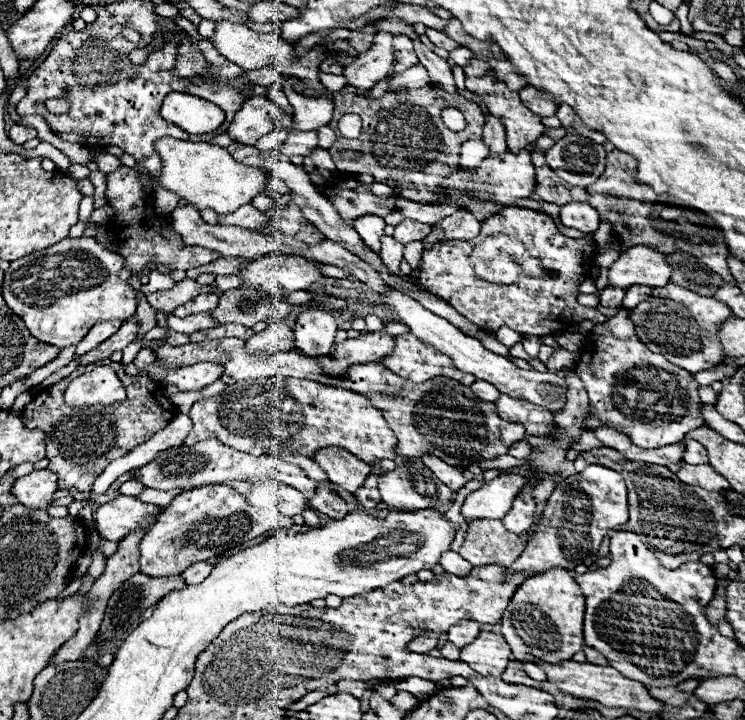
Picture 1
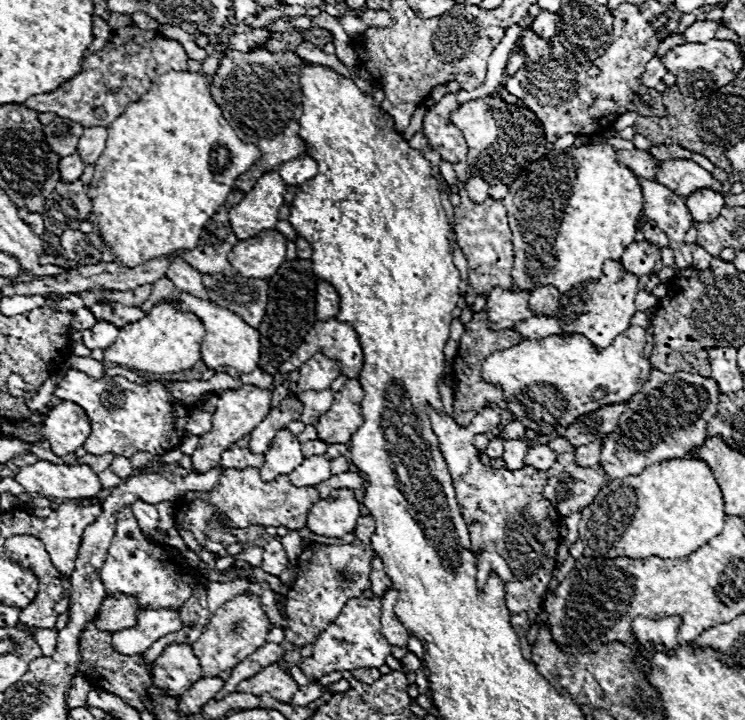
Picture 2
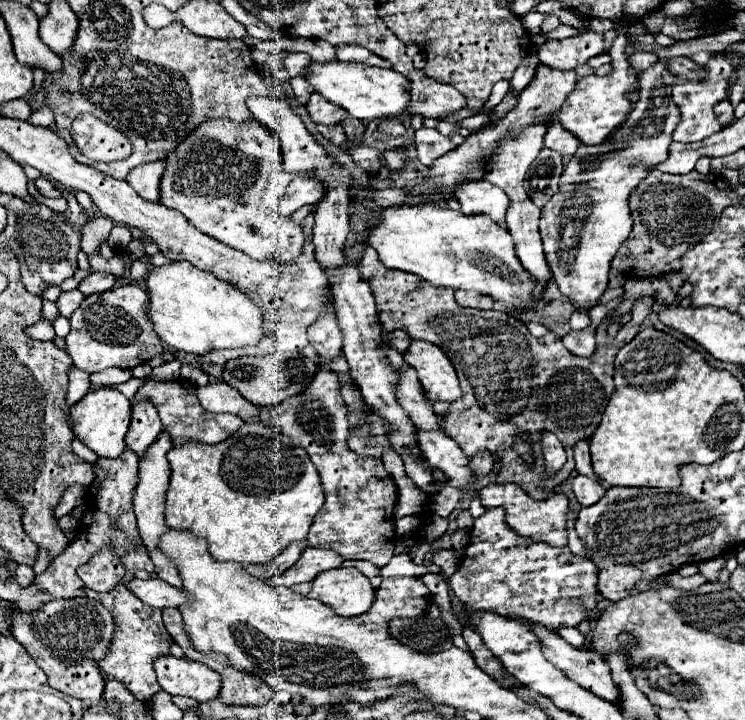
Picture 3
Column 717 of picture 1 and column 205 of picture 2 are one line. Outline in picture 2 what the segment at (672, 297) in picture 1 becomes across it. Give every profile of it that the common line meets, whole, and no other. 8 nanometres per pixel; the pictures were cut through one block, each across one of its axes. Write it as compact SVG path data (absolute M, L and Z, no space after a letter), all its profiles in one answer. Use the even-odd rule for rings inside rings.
M176 290L164 302L174 304L182 312L192 312L192 314L196 314L202 320L204 330L206 330L206 338L204 338L204 346L200 350L200 358L202 358L202 362L208 368L214 370L218 366L228 366L228 368L234 368L236 372L244 372L244 374L248 374L248 372L258 368L258 360L260 360L260 334L258 334L256 328L248 326L238 314L218 306L216 302L196 298L192 294L180 292L180 290Z

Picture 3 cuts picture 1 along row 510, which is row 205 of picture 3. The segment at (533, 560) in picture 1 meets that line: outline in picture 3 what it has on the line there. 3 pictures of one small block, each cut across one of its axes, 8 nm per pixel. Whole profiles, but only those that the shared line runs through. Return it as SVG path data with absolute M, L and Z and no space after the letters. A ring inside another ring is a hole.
M658 60L654 66L644 70L640 74L640 100L634 110L648 110L648 124L646 120L640 122L640 118L628 118L616 134L616 140L630 142L624 150L598 154L600 146L580 144L578 152L564 166L558 194L542 208L540 234L544 254L560 292L576 310L588 312L600 304L600 298L608 288L610 262L632 230L628 196L648 176L648 172L660 164L660 160L668 158L672 132L680 122L676 106L672 100L666 100L672 92L672 80L674 76L664 66L664 60Z

